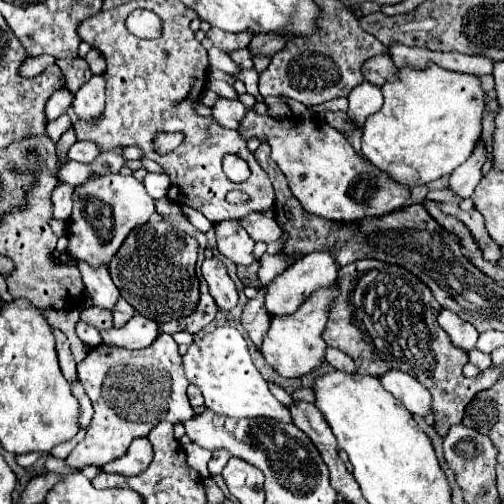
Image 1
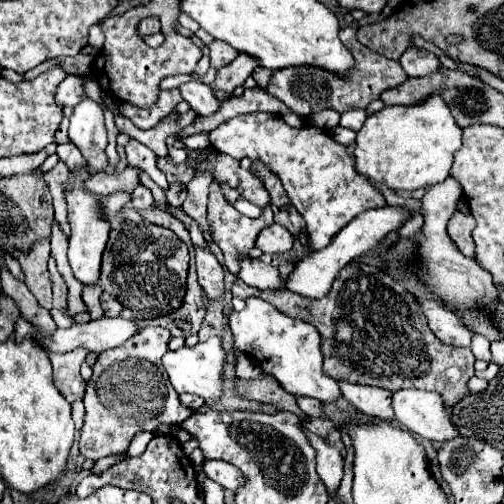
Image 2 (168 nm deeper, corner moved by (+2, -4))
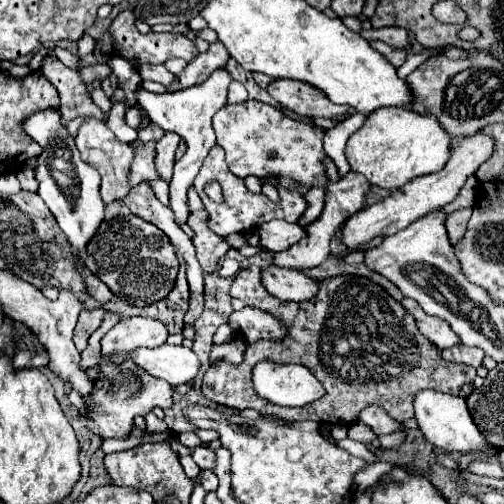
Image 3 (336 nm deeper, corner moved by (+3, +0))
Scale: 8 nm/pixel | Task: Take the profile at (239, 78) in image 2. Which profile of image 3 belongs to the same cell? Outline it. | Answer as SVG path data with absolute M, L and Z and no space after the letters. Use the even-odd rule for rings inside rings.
M216 70L216 72L210 74L210 78L204 84L190 86L190 88L186 88L182 92L154 94L154 92L148 92L148 90L142 90L142 88L136 90L136 100L148 112L150 120L156 126L160 126L164 132L176 132L178 136L182 136L186 146L188 146L184 156L174 164L174 176L170 180L170 208L172 208L172 212L176 216L176 224L178 226L186 224L186 220L190 216L186 192L188 192L190 184L194 182L194 178L196 178L196 174L200 170L202 160L206 158L210 148L216 144L216 134L214 134L214 128L212 128L212 116L222 106L226 106L226 92L228 92L228 84L230 82L232 82L232 76L226 70Z

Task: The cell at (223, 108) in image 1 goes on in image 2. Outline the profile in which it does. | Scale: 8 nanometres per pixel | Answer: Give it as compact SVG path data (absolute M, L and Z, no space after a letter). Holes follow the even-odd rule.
M187 82L183 86L179 86L181 96L185 102L189 102L189 106L199 114L199 116L211 116L215 112L219 112L221 102L215 100L211 88L203 82Z

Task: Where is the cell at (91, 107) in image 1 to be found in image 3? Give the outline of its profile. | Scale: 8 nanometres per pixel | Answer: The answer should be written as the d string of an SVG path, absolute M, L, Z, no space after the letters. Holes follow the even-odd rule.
M88 118L82 128L76 134L76 146L82 154L82 160L88 162L92 168L96 168L102 176L100 182L100 196L104 204L112 204L112 202L122 202L128 192L130 192L130 166L134 160L134 150L130 144L120 142L112 130L108 130L108 126L102 120L96 118Z

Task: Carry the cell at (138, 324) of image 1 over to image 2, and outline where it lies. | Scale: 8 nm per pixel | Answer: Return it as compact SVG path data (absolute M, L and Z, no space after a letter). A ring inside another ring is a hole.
M19 318L17 320L17 324L15 324L15 338L17 340L23 340L23 338L27 338L27 336L31 336L31 338L35 338L37 342L41 342L43 346L47 346L47 350L49 352L71 352L71 350L75 350L75 348L87 348L87 350L91 350L91 352L95 352L95 354L101 354L103 350L111 350L111 348L119 348L119 346L123 346L131 336L135 336L135 332L139 332L139 326L133 322L133 320L127 320L127 318L101 318L101 320L91 320L89 324L83 324L83 326L71 326L71 328L67 328L67 330L61 330L61 328L57 328L57 332L55 332L55 336L51 338L51 340L45 340L45 338L41 338L39 334L37 334L37 330L29 324L29 322L25 322L23 318Z

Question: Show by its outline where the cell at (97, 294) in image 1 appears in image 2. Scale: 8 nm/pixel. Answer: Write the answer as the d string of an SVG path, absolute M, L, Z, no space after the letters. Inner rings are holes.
M87 170L71 172L67 182L67 204L69 204L69 224L71 224L71 240L69 240L69 266L73 270L73 276L85 284L99 284L99 272L101 272L101 256L109 238L109 224L101 216L99 196L91 194L83 188L83 180L89 176Z

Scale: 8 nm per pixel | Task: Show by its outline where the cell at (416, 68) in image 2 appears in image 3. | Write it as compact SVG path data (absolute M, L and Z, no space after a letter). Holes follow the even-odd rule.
M396 26L382 28L382 30L374 30L374 28L371 28L369 30L362 30L360 34L366 40L382 40L382 42L386 42L390 46L396 46L396 48L406 48L406 44L410 42L408 32L404 28L396 28Z

